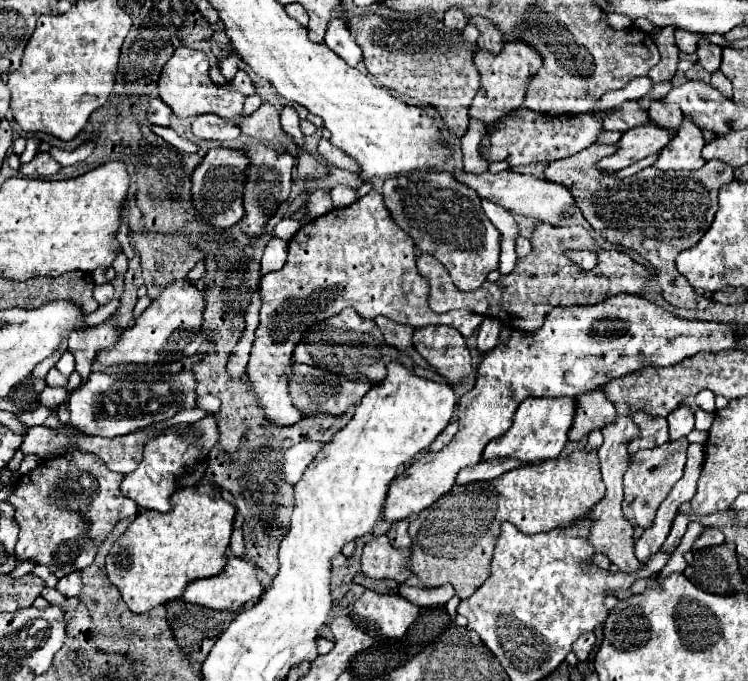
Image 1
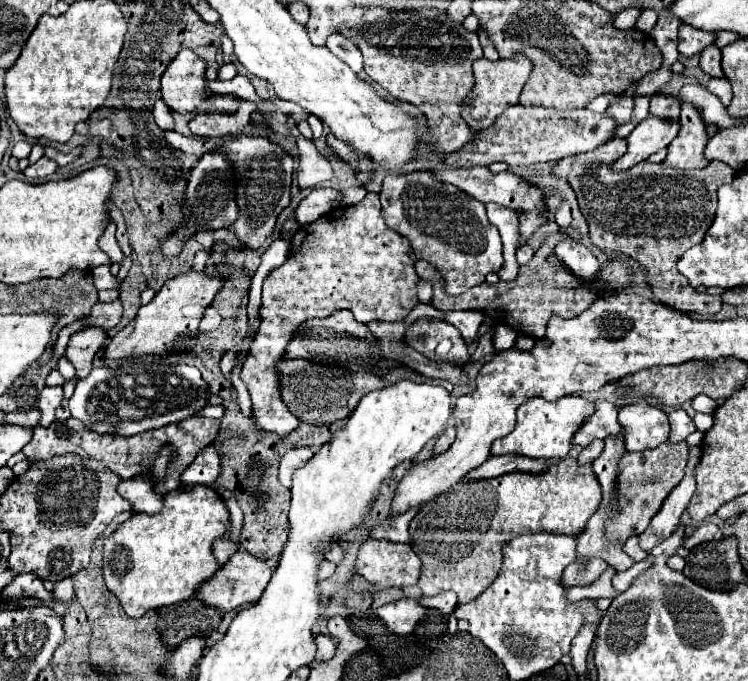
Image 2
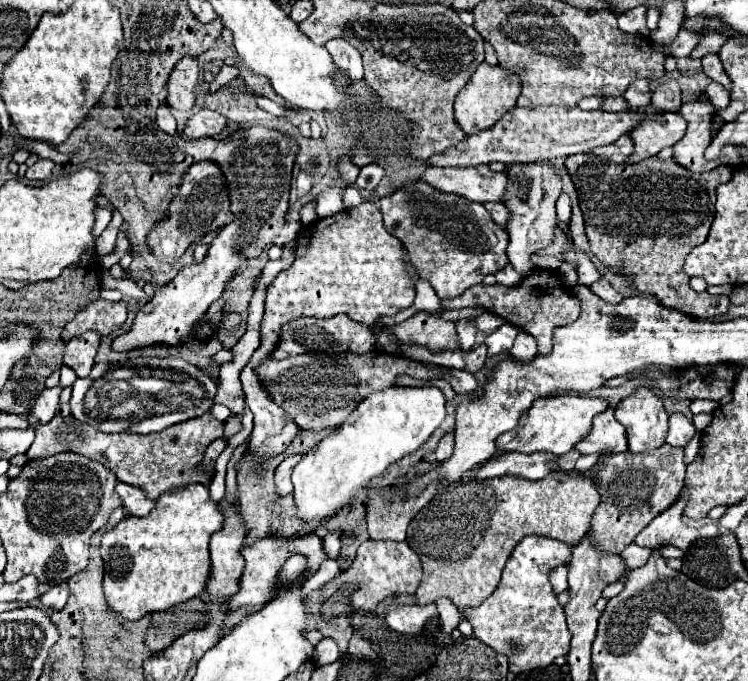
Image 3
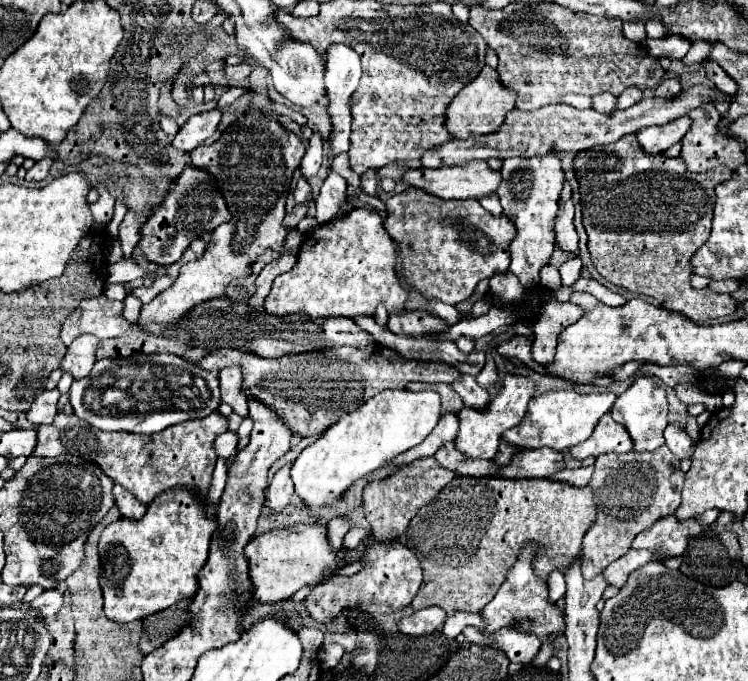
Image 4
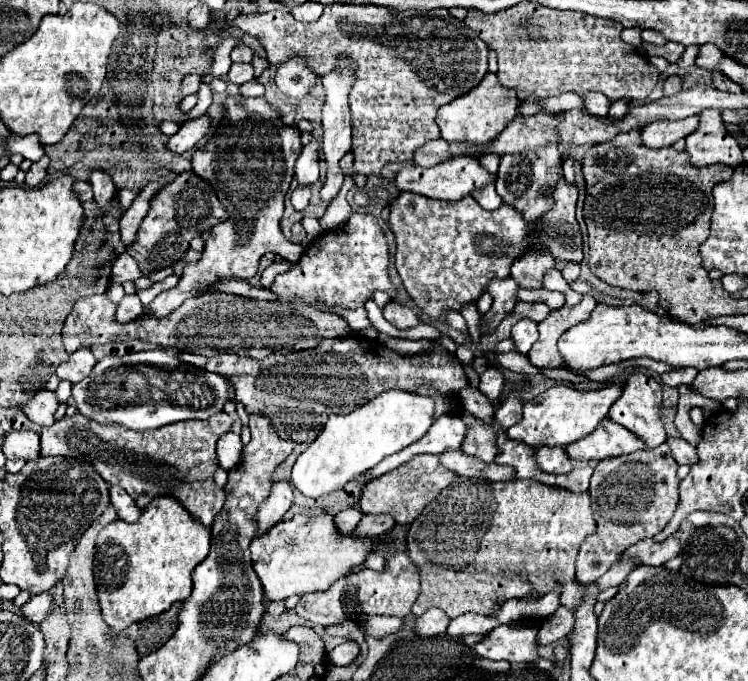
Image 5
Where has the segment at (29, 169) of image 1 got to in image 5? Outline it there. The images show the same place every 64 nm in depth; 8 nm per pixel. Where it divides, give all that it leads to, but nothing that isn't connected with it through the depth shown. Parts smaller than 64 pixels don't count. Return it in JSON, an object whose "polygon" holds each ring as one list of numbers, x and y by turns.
{"polygon":[[42,156,38,162,34,162,34,164,30,166,30,170,26,172,26,184,28,184,28,186,38,186,38,184,46,178,48,162,50,162,50,158,48,158,48,156]]}

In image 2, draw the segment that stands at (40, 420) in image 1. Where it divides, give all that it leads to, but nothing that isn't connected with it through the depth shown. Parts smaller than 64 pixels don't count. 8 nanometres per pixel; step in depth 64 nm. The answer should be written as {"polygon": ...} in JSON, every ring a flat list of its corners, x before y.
{"polygon":[[34,408,30,412,18,412,18,414,6,414,6,424,18,424,24,428,34,428,40,424,40,412]]}

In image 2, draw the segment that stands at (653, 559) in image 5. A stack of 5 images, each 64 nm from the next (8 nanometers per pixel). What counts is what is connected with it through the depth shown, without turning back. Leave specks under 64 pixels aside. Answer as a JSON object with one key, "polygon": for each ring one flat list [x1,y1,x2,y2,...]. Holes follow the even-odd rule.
{"polygon":[[701,447,689,448,686,474,678,486,670,492,670,496,664,500,662,508,658,514,652,518,652,524,640,534,640,548,644,552,650,552,654,546,658,546,662,540,666,540,678,526,680,514,690,502,694,490,696,490,696,480,694,480,694,468,698,464,702,455],[705,524,701,528,695,529,694,536,690,540,684,540,684,546,686,549,692,550,692,548,703,542,714,542,714,540,722,540,724,534,718,526,714,524]]}

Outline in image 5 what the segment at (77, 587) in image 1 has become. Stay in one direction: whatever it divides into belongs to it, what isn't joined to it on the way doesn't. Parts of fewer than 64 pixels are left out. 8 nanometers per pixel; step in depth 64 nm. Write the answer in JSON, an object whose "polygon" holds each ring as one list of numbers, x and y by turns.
{"polygon":[[42,592,42,594,32,596,20,610,22,610,22,614,24,614,30,622,40,624,42,620,46,620,46,616,52,612,52,608,54,608,54,598,52,598,52,594]]}

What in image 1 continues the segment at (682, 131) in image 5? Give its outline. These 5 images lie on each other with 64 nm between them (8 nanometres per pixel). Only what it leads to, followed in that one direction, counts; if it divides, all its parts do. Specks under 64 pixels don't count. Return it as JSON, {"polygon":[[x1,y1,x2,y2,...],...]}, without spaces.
{"polygon":[[652,122,648,126,634,128,630,132,624,132,618,140,618,150,608,156,608,164,600,164,602,170,620,170,626,168,638,160,644,160,650,154,660,152,670,140,672,132,656,128]]}

